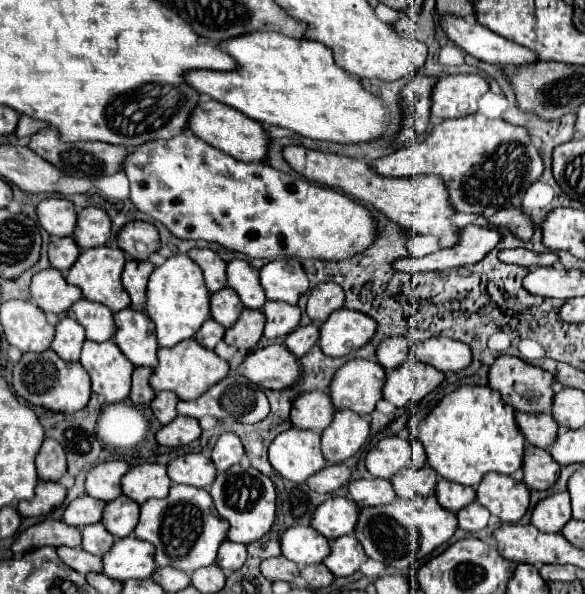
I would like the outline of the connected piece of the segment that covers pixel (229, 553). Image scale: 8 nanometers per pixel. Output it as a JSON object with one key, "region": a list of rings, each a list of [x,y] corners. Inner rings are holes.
{"region":[[[225,540],[219,546],[219,554],[217,554],[217,564],[225,570],[225,572],[235,572],[237,568],[241,568],[247,560],[247,546],[245,544],[237,544],[231,540]]]}

